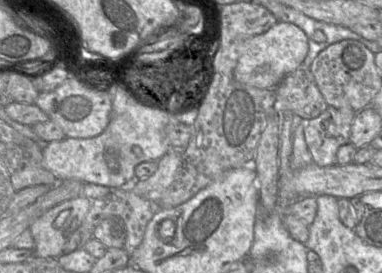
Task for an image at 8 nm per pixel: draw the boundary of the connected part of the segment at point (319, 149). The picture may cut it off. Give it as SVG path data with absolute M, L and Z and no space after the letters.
M328 106L318 117L303 120L305 142L315 164L337 164L338 149L350 143L350 132L356 113L358 112L350 108Z

